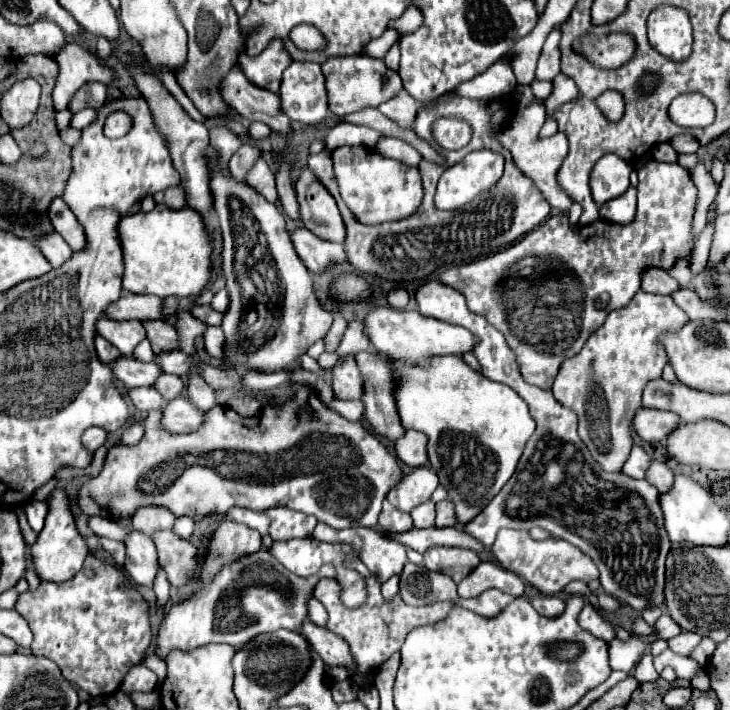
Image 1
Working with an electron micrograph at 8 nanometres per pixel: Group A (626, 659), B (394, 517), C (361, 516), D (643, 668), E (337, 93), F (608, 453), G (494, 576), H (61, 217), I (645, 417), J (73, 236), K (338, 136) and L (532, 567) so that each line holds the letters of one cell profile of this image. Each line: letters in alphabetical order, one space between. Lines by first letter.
A
B
C
D
E
F
G
H J
I
K
L

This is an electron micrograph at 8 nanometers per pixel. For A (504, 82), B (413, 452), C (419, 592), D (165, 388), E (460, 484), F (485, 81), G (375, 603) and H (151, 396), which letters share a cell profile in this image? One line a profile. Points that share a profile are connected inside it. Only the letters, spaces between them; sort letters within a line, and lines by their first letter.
A F
B
C
D
E
G
H

